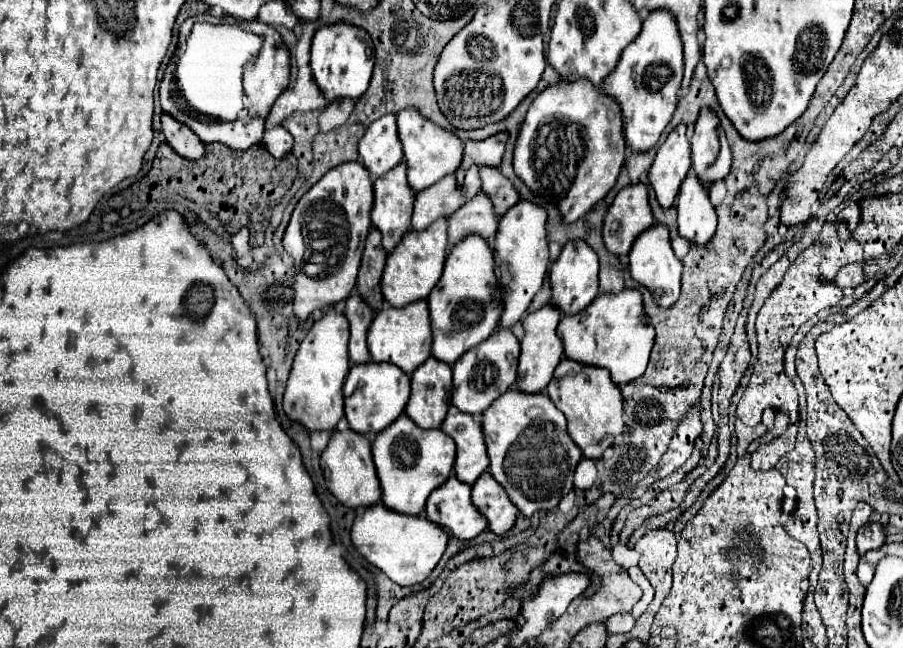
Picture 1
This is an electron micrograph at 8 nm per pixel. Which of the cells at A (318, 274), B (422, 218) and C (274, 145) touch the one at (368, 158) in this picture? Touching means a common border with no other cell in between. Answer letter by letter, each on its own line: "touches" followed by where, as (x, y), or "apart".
A: touches (366, 170)
B: apart
C: apart

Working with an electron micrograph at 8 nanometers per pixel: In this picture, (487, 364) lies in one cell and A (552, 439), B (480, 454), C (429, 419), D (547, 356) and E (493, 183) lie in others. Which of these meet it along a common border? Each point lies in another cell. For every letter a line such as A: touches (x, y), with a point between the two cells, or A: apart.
A: touches (506, 391)
B: touches (461, 410)
C: touches (451, 385)
D: touches (517, 364)
E: apart

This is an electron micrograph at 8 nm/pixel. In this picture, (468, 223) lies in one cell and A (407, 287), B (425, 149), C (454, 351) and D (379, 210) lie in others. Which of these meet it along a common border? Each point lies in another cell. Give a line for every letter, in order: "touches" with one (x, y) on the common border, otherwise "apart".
A: touches (447, 234)
B: apart
C: touches (469, 236)
D: apart

